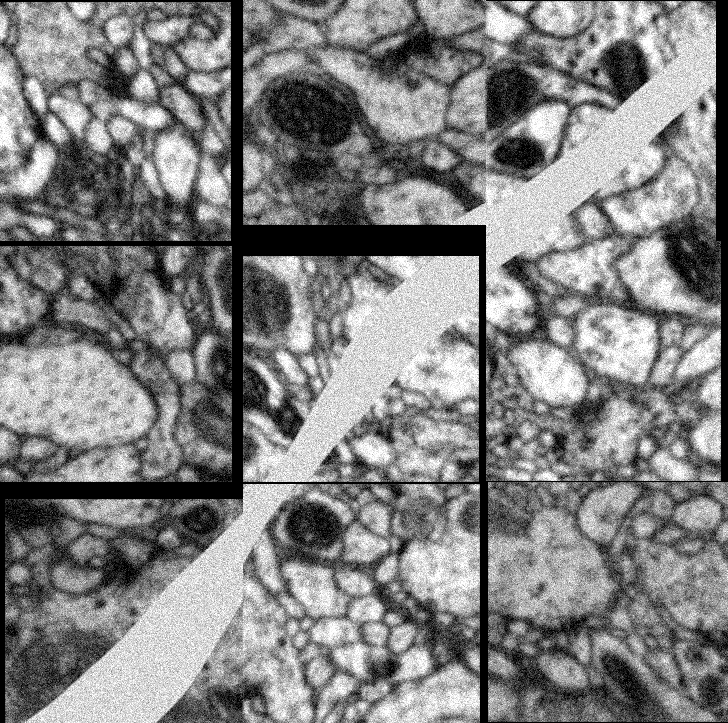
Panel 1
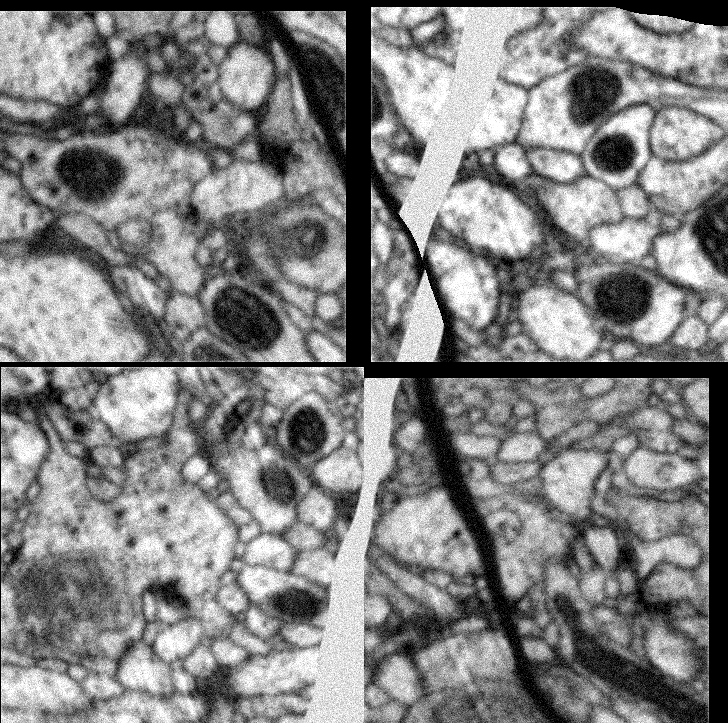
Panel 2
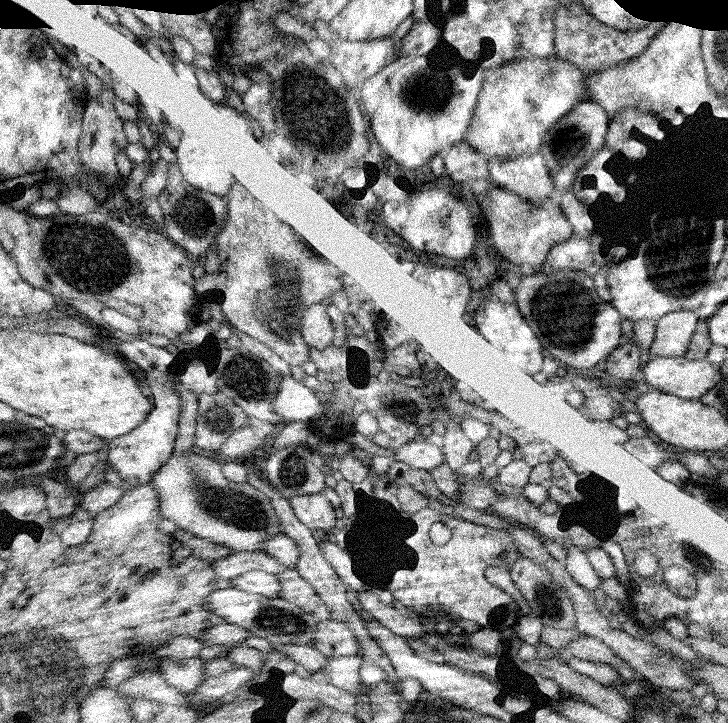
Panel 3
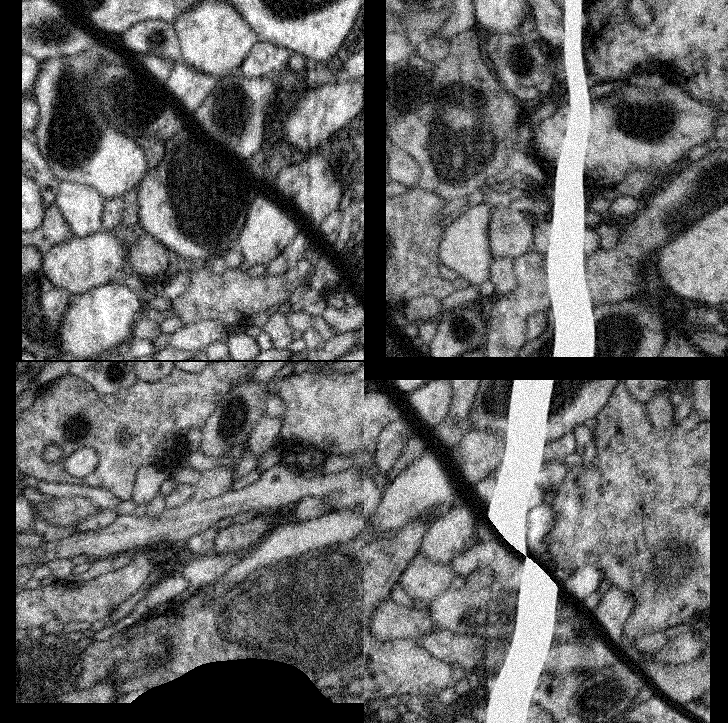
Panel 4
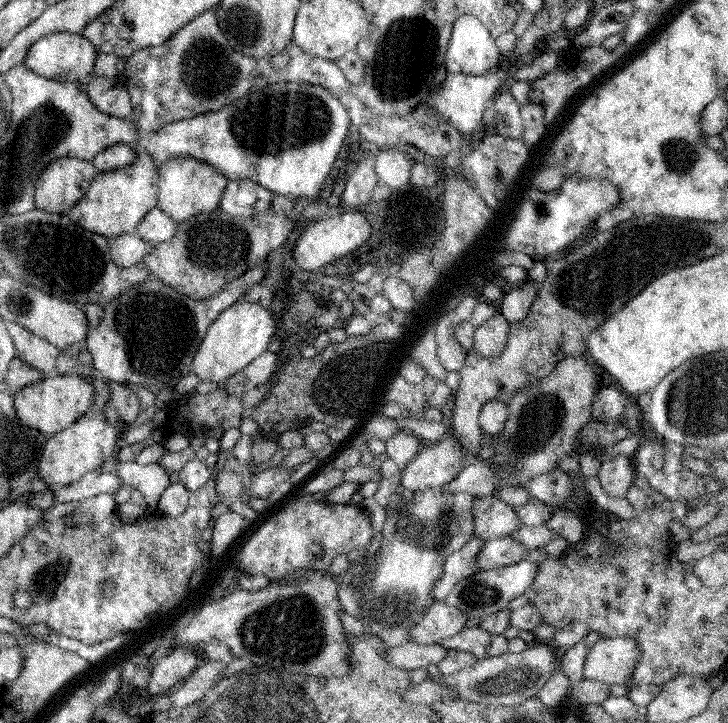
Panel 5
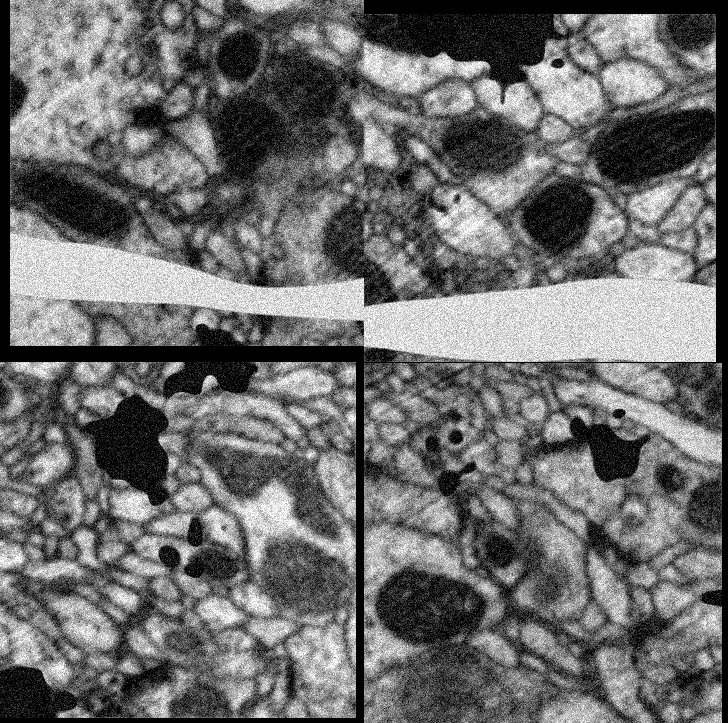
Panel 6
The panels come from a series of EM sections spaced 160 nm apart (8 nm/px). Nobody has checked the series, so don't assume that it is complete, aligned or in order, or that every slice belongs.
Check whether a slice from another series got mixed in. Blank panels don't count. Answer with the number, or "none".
none

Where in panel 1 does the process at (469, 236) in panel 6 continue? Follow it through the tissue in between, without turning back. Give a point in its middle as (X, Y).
(543, 369)

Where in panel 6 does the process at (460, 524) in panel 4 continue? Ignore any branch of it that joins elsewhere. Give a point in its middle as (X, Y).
(251, 598)

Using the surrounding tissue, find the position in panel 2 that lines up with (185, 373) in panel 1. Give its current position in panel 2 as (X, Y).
(195, 310)

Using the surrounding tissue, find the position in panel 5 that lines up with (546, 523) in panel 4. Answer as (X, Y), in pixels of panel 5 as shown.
(506, 580)

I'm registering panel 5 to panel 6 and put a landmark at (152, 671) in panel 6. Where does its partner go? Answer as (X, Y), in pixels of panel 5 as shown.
(570, 698)

